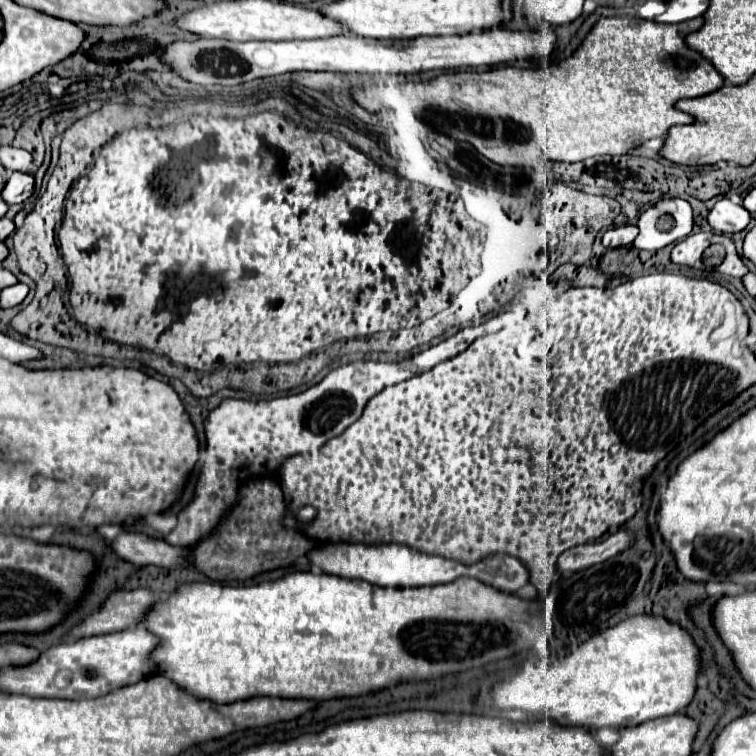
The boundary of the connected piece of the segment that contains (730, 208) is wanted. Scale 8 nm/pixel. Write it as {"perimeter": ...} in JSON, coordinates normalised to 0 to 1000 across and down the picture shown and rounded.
{"perimeter":[[[958,261],[939,276],[937,295],[950,308],[976,308],[989,300],[992,282],[981,271],[974,271]]]}

